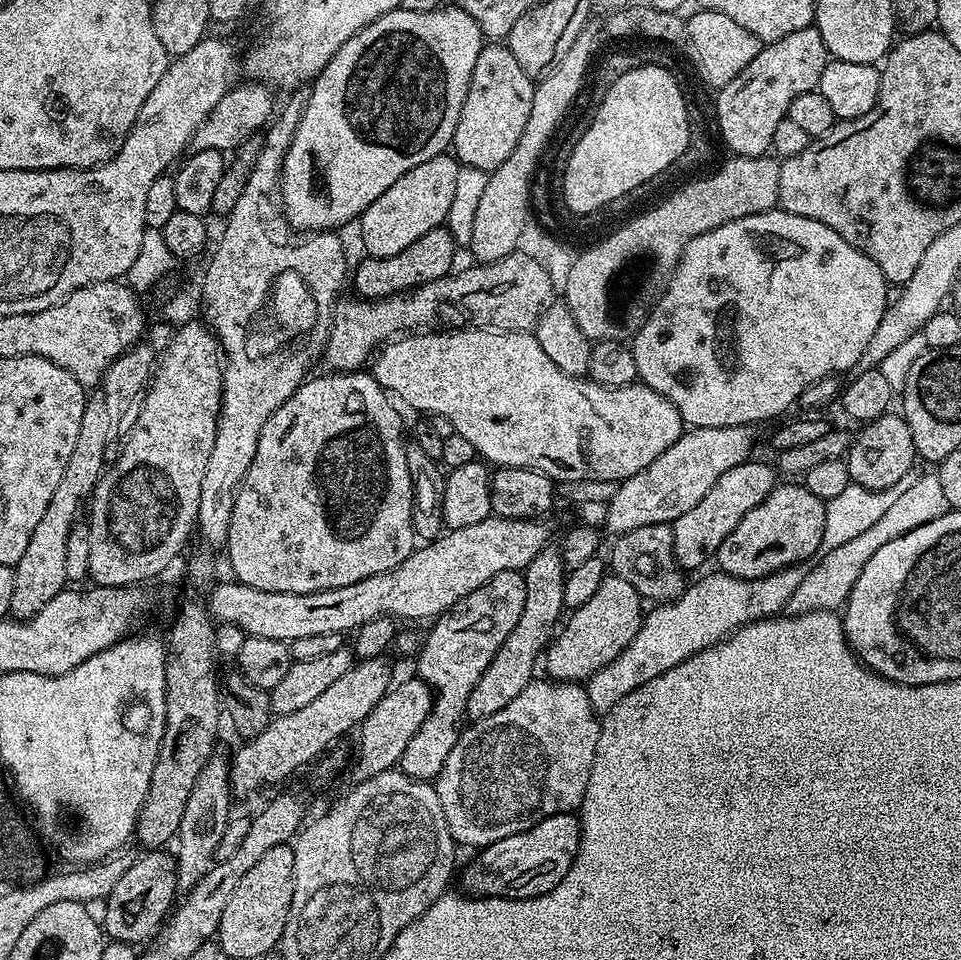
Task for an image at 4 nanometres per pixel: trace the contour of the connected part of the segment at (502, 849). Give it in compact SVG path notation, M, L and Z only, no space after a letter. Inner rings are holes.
M555 812L550 818L530 826L530 830L510 834L510 838L479 849L464 868L463 891L473 896L505 896L511 900L543 898L568 879L579 845L579 815Z

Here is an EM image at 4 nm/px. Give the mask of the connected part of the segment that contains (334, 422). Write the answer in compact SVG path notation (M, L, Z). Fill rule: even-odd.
M332 370L327 374L305 379L300 389L266 418L254 462L236 491L226 551L233 577L246 586L290 594L334 590L394 570L417 547L401 409L367 371Z

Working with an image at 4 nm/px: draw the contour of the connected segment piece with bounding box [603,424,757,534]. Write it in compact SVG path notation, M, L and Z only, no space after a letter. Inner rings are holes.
M726 426L725 428L692 428L666 450L666 454L658 454L650 466L646 466L638 474L619 481L616 493L607 501L608 517L603 527L609 528L612 534L638 530L638 526L651 524L671 524L686 510L691 510L698 502L702 502L702 494L726 474L726 470L734 470L734 466L744 464L753 455L752 447L756 444L755 427Z

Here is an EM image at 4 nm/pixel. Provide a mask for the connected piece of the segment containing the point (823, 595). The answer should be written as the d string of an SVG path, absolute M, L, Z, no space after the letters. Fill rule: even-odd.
M885 512L880 520L868 528L866 532L858 534L842 546L835 547L832 551L823 553L812 564L810 572L806 574L804 580L798 584L795 592L790 596L784 609L785 613L789 616L800 616L803 613L826 612L826 610L836 607L839 609L847 601L854 582L857 581L862 572L862 567L866 566L871 555L879 547L886 546L886 542L892 542L894 538L901 537L902 534L909 533L910 530L933 520L933 516L888 516Z

